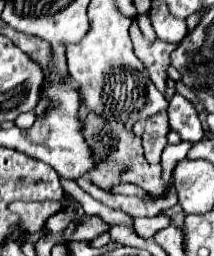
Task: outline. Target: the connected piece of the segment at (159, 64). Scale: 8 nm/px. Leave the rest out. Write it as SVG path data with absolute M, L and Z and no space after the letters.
M136 19L130 25L130 37L134 41L134 51L144 61L144 65L146 65L146 69L150 73L150 79L154 81L156 89L160 89L160 93L166 95L170 53L178 47L178 43L168 43L168 41L162 41L162 39L146 41Z

